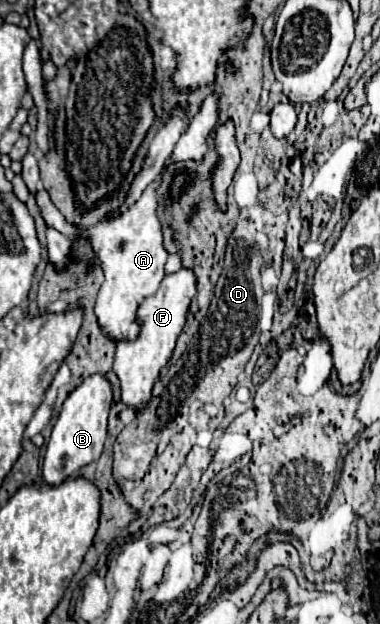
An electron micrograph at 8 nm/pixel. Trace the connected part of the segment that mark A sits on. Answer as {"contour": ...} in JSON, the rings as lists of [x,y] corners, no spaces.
{"contour":[[[161,175],[143,191],[141,199],[129,211],[81,233],[85,237],[91,237],[97,257],[105,271],[105,283],[99,289],[95,315],[99,319],[101,329],[115,341],[137,337],[139,333],[139,325],[135,321],[137,307],[145,297],[153,295],[159,289],[159,283],[165,275],[165,263],[169,253],[163,245],[163,227],[157,211],[159,185]]]}

